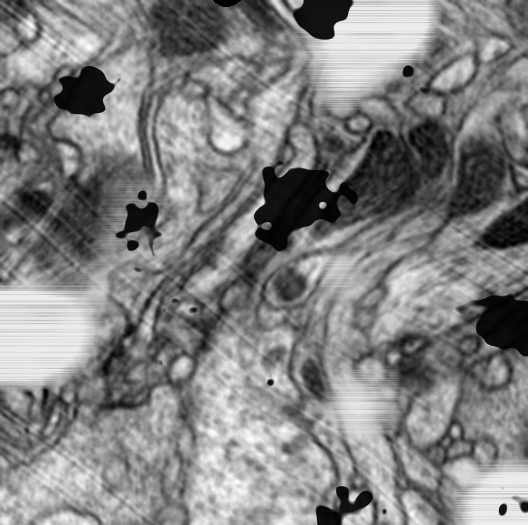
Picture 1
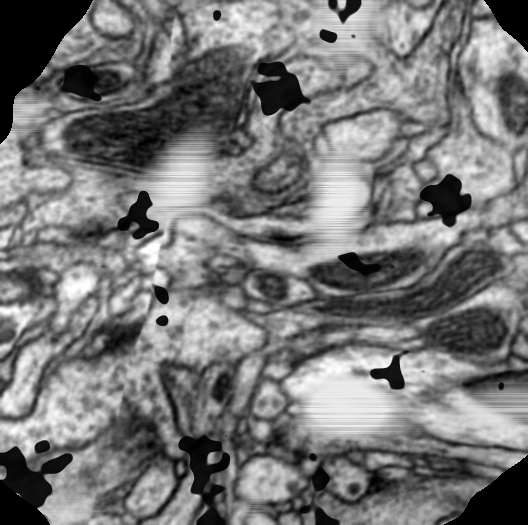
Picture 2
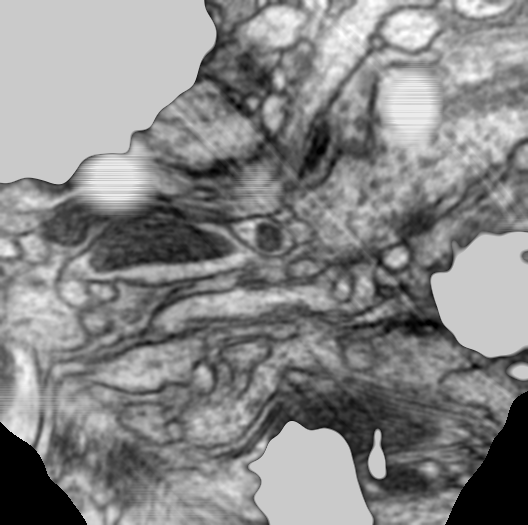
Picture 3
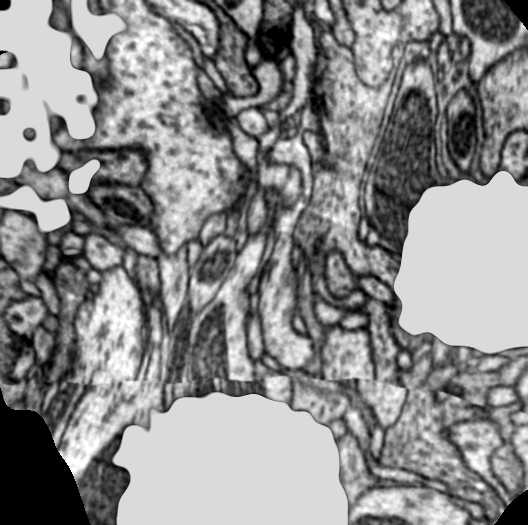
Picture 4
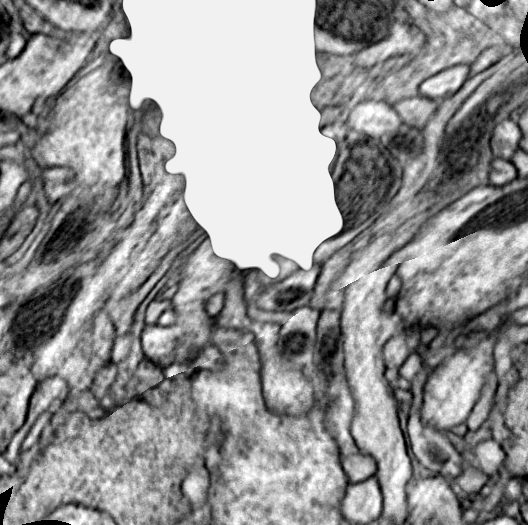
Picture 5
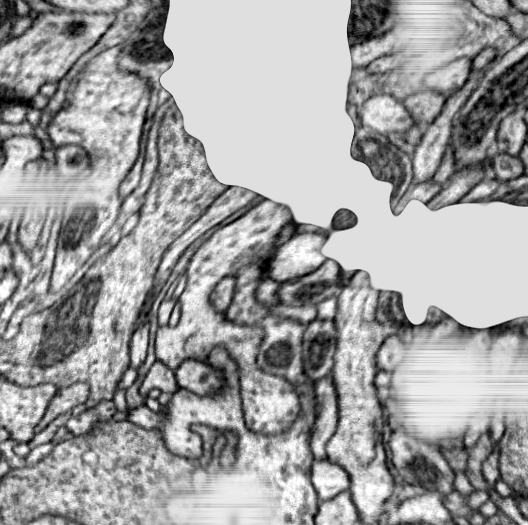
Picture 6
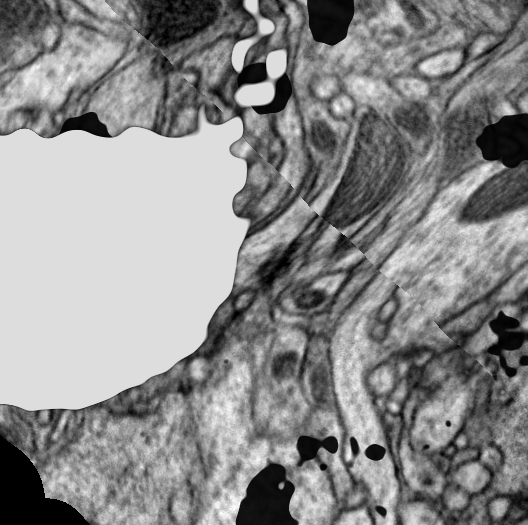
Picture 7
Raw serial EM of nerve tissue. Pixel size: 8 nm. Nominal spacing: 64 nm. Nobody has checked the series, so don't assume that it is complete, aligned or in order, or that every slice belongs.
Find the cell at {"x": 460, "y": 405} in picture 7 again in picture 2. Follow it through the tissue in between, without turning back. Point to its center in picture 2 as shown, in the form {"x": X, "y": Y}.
{"x": 263, "y": 480}

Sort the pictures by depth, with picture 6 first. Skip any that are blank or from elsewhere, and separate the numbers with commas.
6, 5, 7, 1, 3, 4, 2

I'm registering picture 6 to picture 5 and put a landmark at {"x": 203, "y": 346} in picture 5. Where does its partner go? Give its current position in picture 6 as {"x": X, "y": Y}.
{"x": 209, "y": 345}

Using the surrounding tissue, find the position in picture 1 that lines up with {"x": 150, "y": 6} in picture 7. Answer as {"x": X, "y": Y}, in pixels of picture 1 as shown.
{"x": 155, "y": 17}

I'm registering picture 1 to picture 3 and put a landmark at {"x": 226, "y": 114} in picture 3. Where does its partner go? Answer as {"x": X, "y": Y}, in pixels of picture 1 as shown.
{"x": 408, "y": 329}

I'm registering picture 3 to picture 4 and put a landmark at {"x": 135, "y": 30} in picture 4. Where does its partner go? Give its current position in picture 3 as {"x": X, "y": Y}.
{"x": 495, "y": 134}

